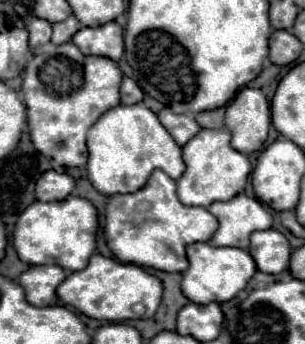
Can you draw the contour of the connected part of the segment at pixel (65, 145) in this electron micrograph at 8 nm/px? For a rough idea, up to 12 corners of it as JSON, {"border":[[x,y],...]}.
{"border":[[72,41],[22,83],[34,147],[88,161],[86,131],[120,105],[116,61]]}

